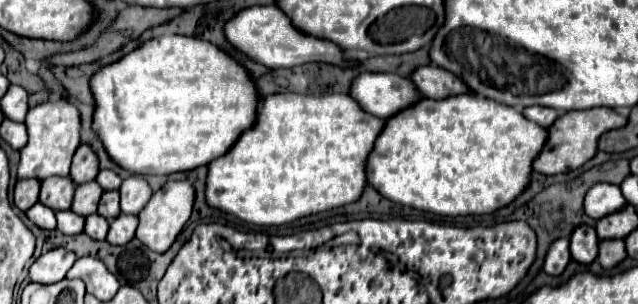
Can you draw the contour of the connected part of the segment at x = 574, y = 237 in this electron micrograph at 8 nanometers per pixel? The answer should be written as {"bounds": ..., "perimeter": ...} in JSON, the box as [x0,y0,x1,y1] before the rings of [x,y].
{"bounds":[570,225,598,263],"perimeter":[[[578,225],[570,235],[570,253],[578,263],[592,263],[598,255],[598,237],[594,227]]]}

